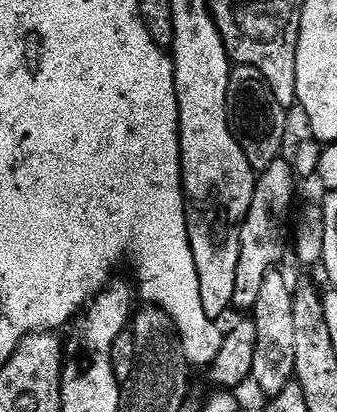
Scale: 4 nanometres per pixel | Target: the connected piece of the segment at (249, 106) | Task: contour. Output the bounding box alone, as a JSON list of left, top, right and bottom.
[227,66,287,172]

